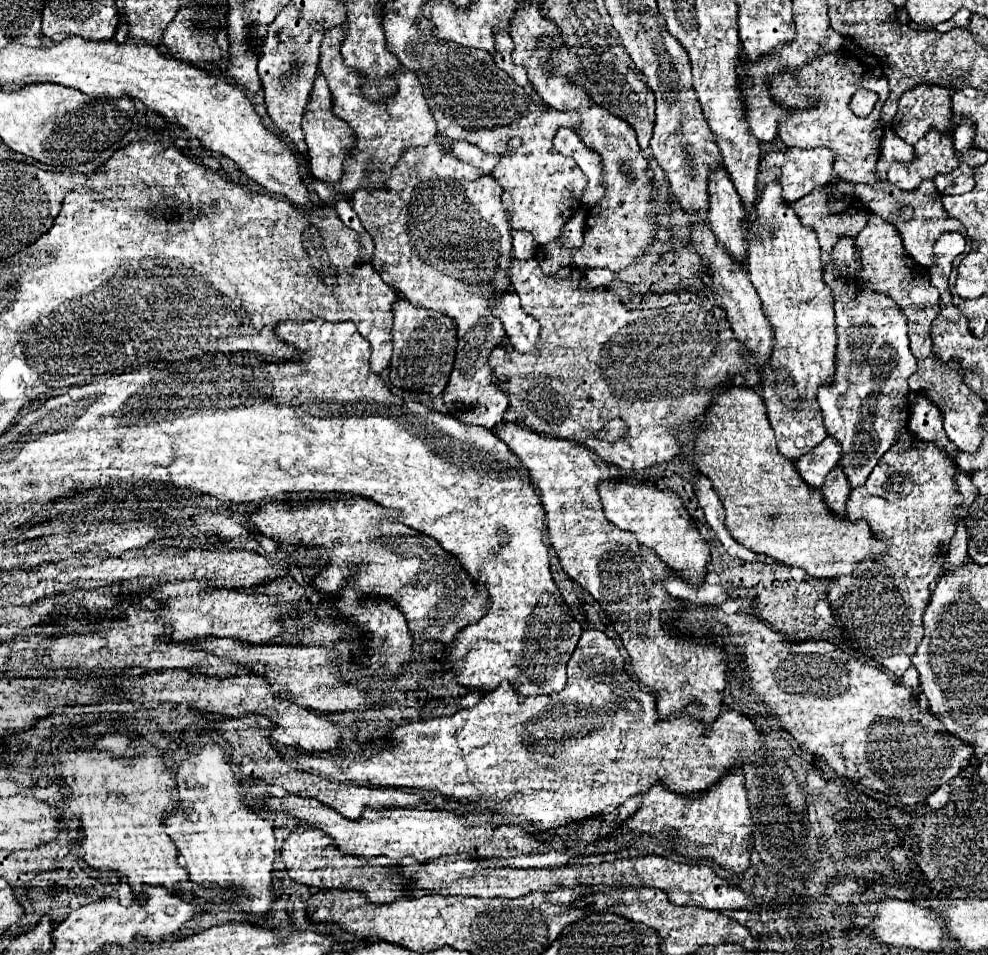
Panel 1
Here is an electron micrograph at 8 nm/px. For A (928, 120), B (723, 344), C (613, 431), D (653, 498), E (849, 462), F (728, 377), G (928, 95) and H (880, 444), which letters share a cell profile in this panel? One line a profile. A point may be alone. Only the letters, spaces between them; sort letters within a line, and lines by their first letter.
A G
B F
C
D
E H

